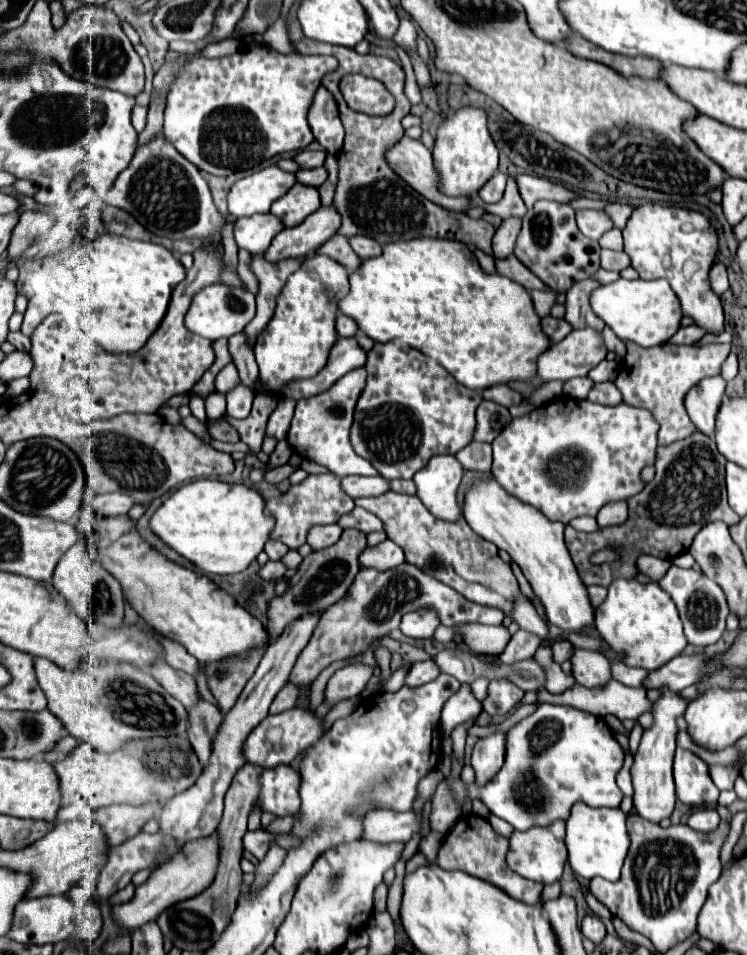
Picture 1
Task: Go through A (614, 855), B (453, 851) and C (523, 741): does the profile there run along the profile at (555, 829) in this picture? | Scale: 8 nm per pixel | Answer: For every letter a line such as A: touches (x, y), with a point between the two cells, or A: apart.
A: touches (564, 843)
B: touches (518, 872)
C: touches (541, 826)

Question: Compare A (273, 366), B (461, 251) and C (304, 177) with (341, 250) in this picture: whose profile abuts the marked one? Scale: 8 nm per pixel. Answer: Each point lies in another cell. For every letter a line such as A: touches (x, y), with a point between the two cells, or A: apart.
A: touches (333, 260)
B: touches (356, 269)
C: apart

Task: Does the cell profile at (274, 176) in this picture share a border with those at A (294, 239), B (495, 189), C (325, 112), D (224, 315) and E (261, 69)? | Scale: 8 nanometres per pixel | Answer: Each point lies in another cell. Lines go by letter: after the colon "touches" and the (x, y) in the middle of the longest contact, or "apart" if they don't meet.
A: apart
B: apart
C: apart
D: apart
E: touches (261, 165)

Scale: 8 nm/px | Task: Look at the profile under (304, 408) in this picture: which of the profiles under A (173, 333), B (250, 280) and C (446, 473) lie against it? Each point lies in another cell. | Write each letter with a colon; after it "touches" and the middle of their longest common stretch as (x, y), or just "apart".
A: apart
B: apart
C: apart

